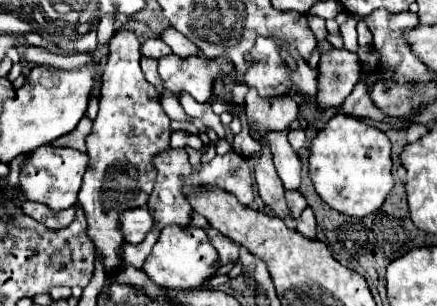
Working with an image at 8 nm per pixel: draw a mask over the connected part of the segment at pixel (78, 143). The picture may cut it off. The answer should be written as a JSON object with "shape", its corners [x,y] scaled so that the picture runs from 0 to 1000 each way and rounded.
{"shape":[[[192,376],[169,428],[151,435],[151,448],[133,448],[133,461],[119,461],[119,474],[128,474],[128,480],[165,480],[165,487],[178,487],[178,493],[197,493],[197,448],[201,448],[206,422],[211,422],[211,389],[201,376]]]}

